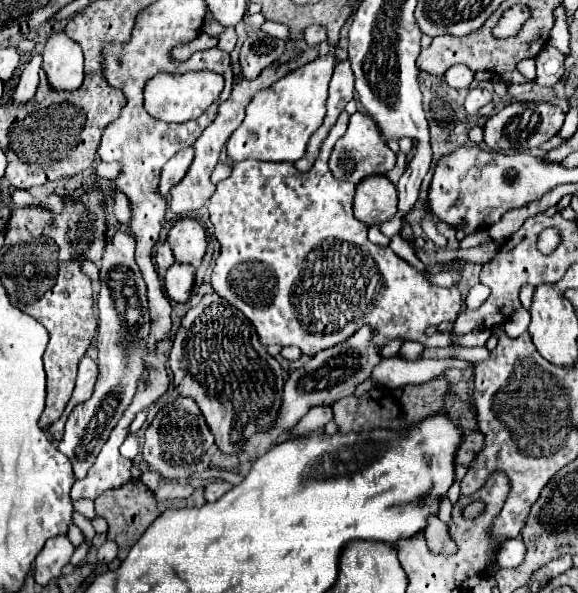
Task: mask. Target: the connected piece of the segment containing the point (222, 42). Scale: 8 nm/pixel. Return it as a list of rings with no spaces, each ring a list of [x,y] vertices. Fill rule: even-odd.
[[[228,27],[228,29],[224,29],[224,33],[220,35],[218,47],[223,51],[230,53],[235,45],[236,45],[236,31],[234,27]]]

